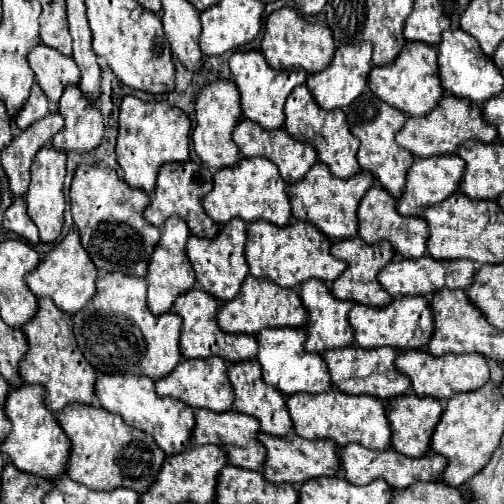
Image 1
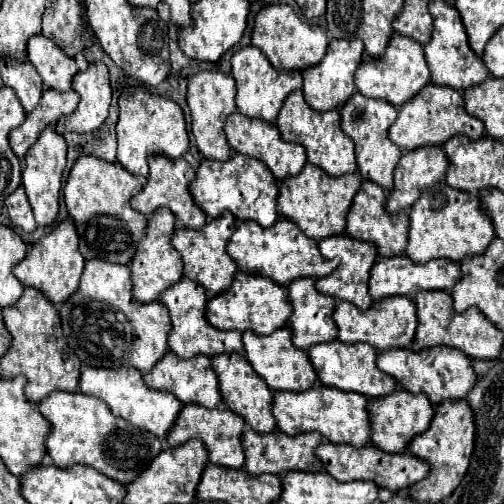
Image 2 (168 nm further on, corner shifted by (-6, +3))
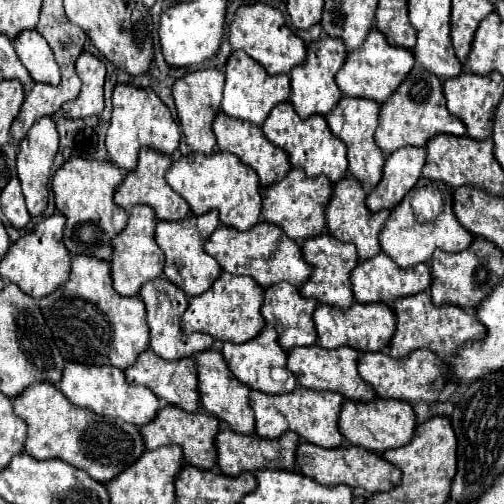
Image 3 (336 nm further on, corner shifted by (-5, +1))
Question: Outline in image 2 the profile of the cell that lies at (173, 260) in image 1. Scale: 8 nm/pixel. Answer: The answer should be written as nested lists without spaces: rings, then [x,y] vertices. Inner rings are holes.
[[[160,209],[158,213],[148,219],[148,233],[144,241],[140,241],[136,257],[132,259],[130,271],[132,271],[132,283],[134,283],[134,297],[146,305],[156,299],[160,299],[160,293],[170,289],[174,283],[178,283],[184,277],[184,265],[180,253],[172,247],[172,235],[176,229],[176,217],[170,213],[170,209]]]

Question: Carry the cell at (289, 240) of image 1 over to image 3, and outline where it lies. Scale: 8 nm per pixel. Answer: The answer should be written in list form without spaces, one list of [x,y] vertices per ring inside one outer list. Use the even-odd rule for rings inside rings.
[[[265,221],[257,223],[249,231],[235,231],[233,227],[219,225],[209,235],[203,249],[207,255],[217,259],[223,271],[231,275],[249,275],[263,289],[279,281],[287,281],[299,287],[299,283],[305,283],[307,275],[311,275],[311,267],[307,267],[307,263],[303,263],[303,255],[299,255],[299,245],[293,239],[287,239],[287,235],[279,231],[279,227]]]

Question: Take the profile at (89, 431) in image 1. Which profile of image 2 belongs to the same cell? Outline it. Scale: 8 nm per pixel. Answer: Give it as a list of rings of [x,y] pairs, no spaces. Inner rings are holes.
[[[56,391],[48,395],[48,399],[40,401],[38,409],[52,423],[52,433],[46,441],[46,447],[52,461],[60,467],[88,465],[104,473],[106,477],[128,485],[144,469],[148,469],[152,459],[158,457],[162,451],[162,443],[156,435],[136,429],[124,419],[112,415],[108,405],[104,405],[96,397],[88,397],[84,393]]]

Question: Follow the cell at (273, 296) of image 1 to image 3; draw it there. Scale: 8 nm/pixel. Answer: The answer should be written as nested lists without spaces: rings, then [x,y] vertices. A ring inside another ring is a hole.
[[[221,271],[219,279],[211,285],[209,291],[189,299],[189,307],[181,317],[181,331],[187,335],[205,333],[215,341],[245,343],[247,339],[259,335],[259,331],[265,327],[263,317],[259,315],[259,299],[263,299],[263,289],[251,277],[237,277]]]

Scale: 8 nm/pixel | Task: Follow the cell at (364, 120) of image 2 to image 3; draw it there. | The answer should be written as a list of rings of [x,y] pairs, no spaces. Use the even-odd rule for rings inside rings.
[[[341,97],[341,101],[325,115],[325,121],[331,129],[331,133],[341,139],[347,147],[347,161],[349,161],[349,173],[365,187],[371,189],[375,183],[379,183],[379,175],[383,171],[383,153],[373,141],[375,127],[379,123],[379,105],[371,99],[361,97]]]

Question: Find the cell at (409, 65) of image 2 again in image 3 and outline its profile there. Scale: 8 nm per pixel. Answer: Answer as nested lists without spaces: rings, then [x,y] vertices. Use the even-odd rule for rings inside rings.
[[[373,27],[359,49],[347,51],[345,63],[335,75],[335,83],[339,85],[341,93],[347,97],[367,97],[381,105],[383,99],[387,99],[387,95],[391,95],[391,91],[395,91],[395,87],[399,87],[399,83],[403,81],[403,75],[407,75],[407,71],[411,71],[413,63],[415,63],[415,59],[413,59],[411,51],[407,51],[403,47],[391,47],[383,39],[383,35],[379,35],[379,29]]]

